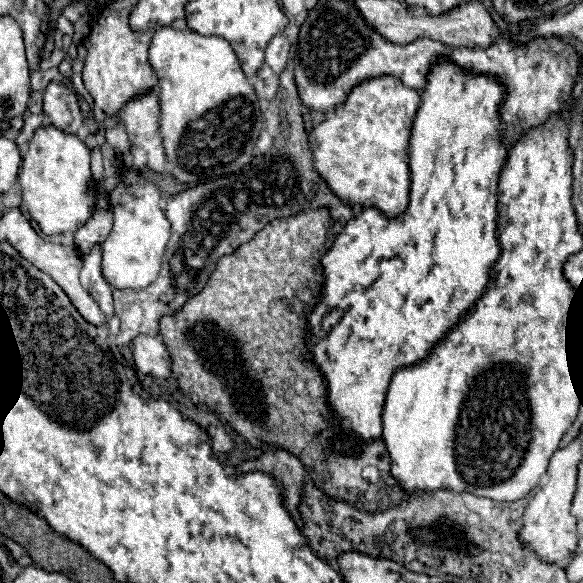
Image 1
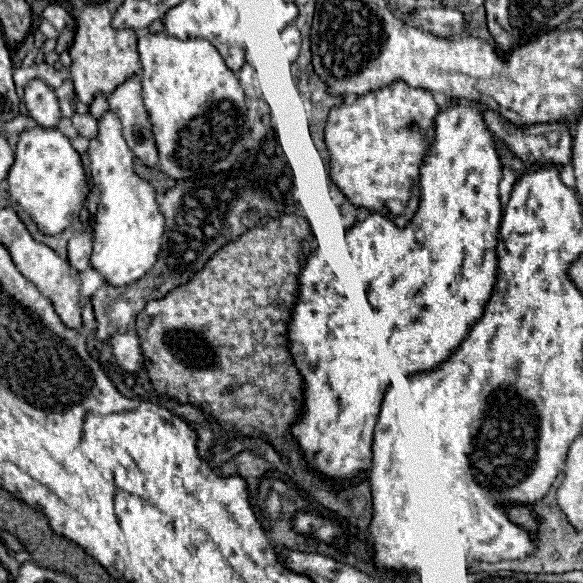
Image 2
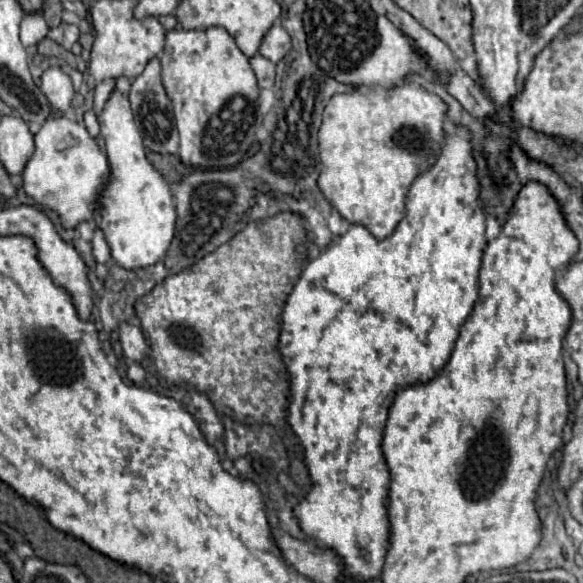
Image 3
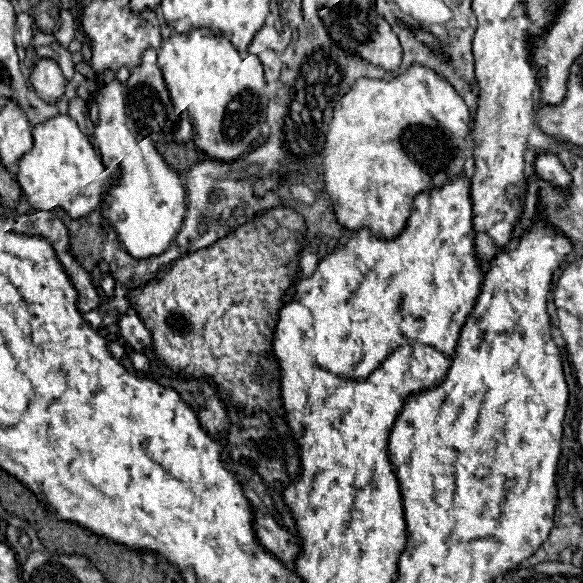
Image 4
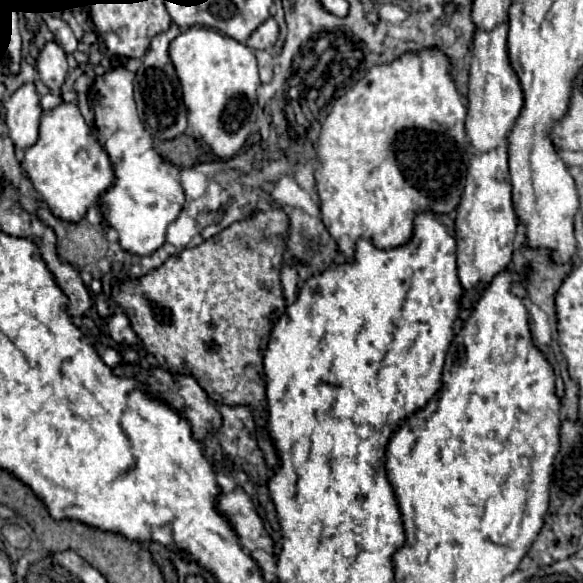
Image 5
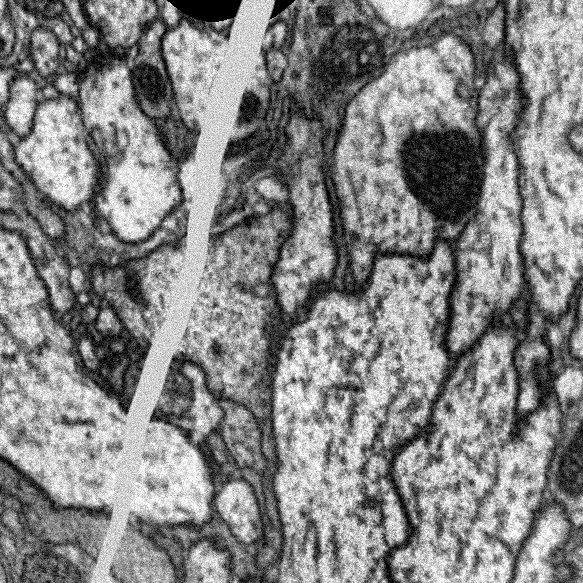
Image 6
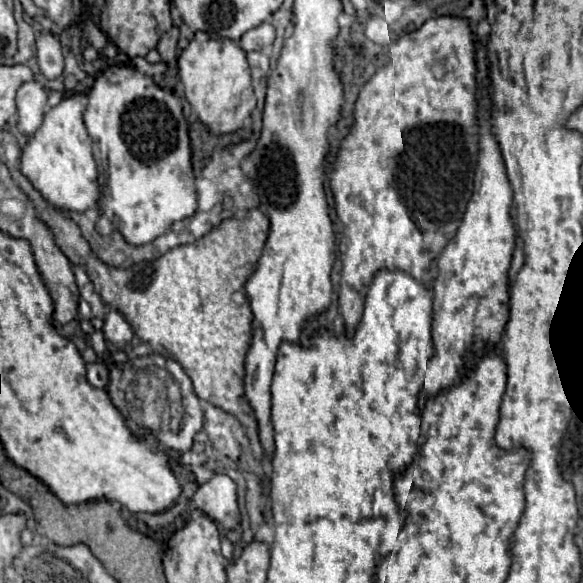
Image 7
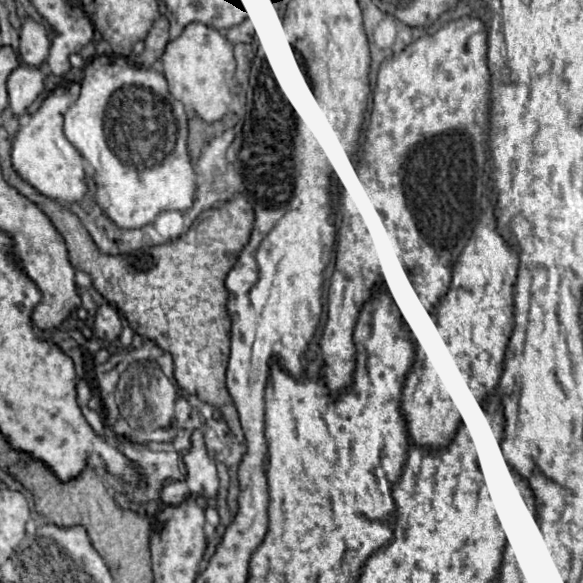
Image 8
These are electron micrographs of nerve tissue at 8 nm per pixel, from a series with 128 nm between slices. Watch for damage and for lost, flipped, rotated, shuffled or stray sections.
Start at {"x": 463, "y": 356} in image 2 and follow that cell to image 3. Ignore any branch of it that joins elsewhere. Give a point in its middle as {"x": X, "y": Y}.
{"x": 466, "y": 454}

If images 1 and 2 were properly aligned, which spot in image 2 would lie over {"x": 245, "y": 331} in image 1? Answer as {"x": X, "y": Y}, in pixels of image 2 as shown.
{"x": 240, "y": 332}

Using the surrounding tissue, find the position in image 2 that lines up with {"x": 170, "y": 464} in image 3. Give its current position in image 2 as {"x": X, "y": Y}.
{"x": 158, "y": 467}

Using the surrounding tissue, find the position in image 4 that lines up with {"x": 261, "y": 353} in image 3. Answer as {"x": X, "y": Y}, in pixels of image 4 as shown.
{"x": 267, "y": 349}

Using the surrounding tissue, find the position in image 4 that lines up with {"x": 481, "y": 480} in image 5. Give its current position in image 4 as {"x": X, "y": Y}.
{"x": 487, "y": 476}

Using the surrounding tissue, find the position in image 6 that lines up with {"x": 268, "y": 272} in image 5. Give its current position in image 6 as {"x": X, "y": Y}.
{"x": 277, "y": 275}

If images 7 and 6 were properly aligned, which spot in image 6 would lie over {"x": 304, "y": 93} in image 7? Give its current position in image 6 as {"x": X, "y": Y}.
{"x": 315, "y": 86}

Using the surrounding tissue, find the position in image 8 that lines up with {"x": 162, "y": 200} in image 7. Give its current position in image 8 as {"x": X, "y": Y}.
{"x": 152, "y": 195}

